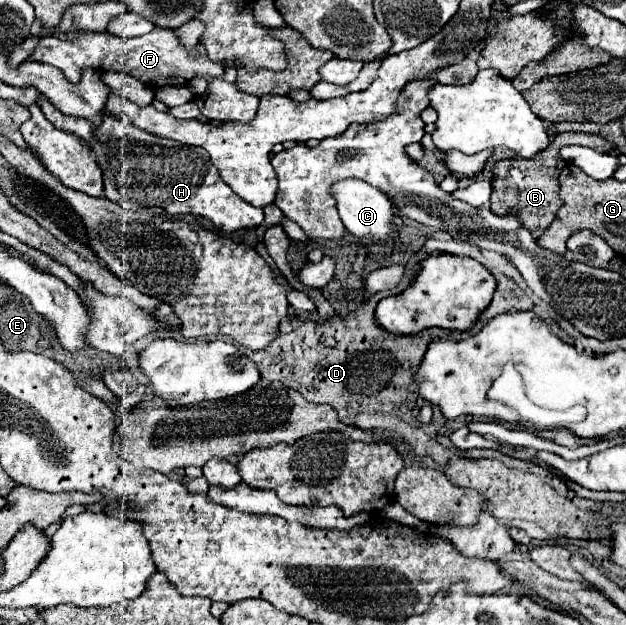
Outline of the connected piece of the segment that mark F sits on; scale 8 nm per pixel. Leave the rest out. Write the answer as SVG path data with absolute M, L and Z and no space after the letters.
M156 28L150 34L144 34L138 38L122 38L122 36L116 36L110 32L88 32L76 40L58 40L54 36L46 36L40 40L40 44L36 44L36 48L32 52L32 60L50 64L50 66L62 70L64 76L68 78L68 82L72 83L79 82L82 68L124 70L150 88L168 86L168 84L172 84L172 78L180 86L182 82L188 82L196 76L206 76L206 74L216 78L216 80L212 80L212 84L222 84L220 76L224 74L222 64L212 62L206 56L202 44L198 44L198 56L194 56L178 44L172 30L164 30L164 28Z

